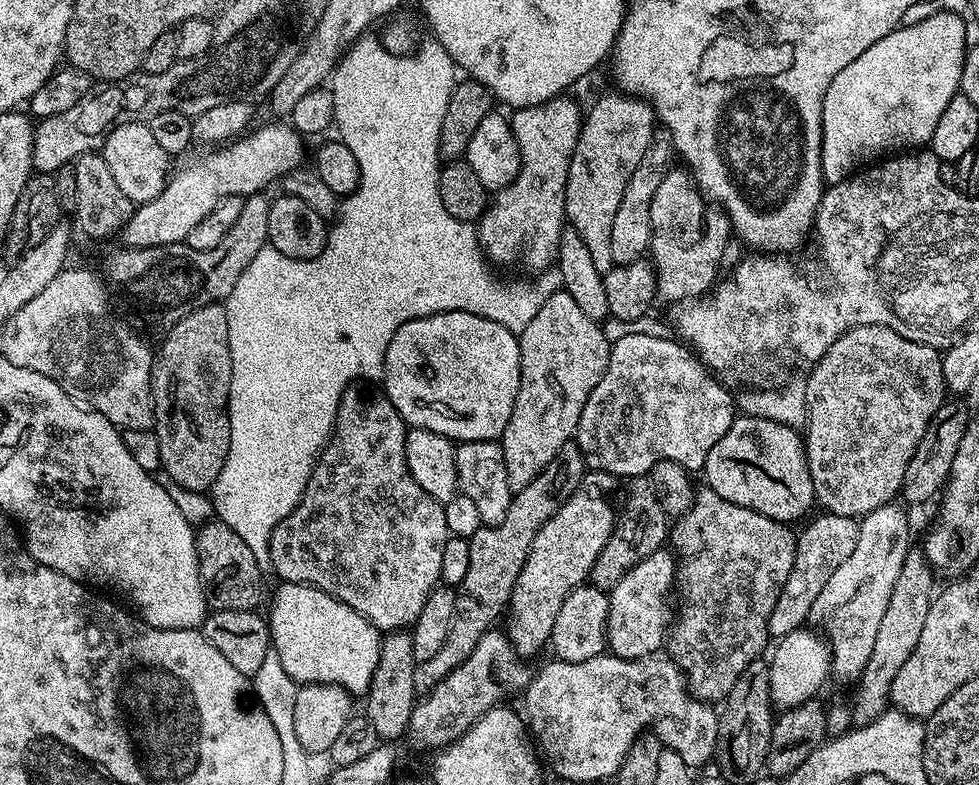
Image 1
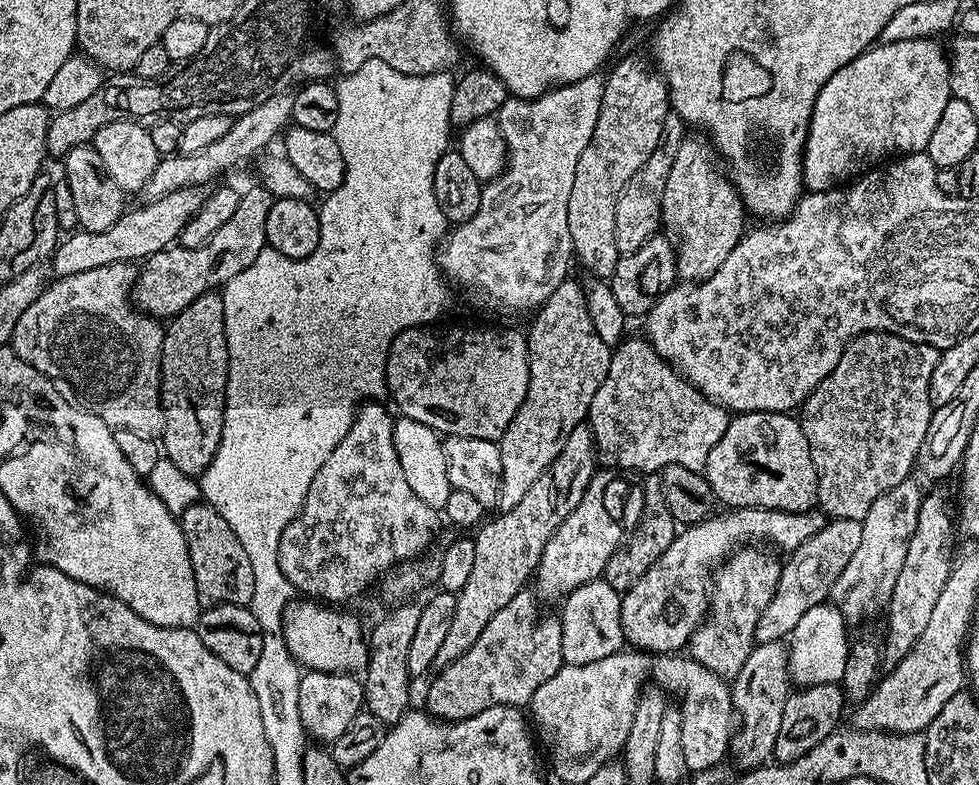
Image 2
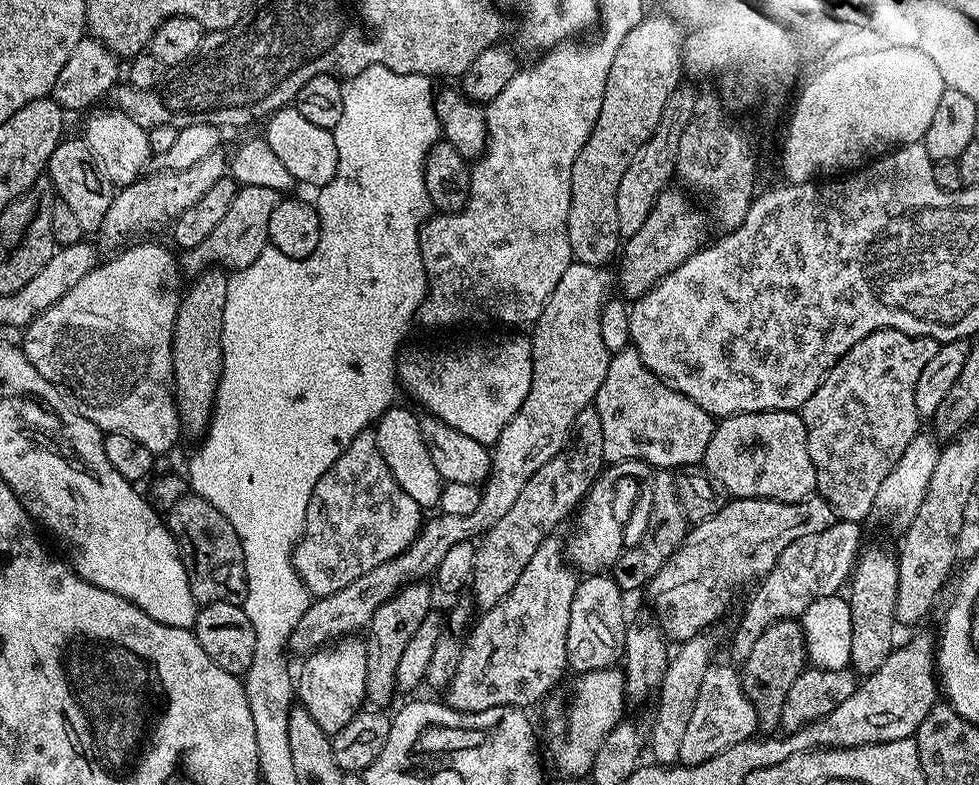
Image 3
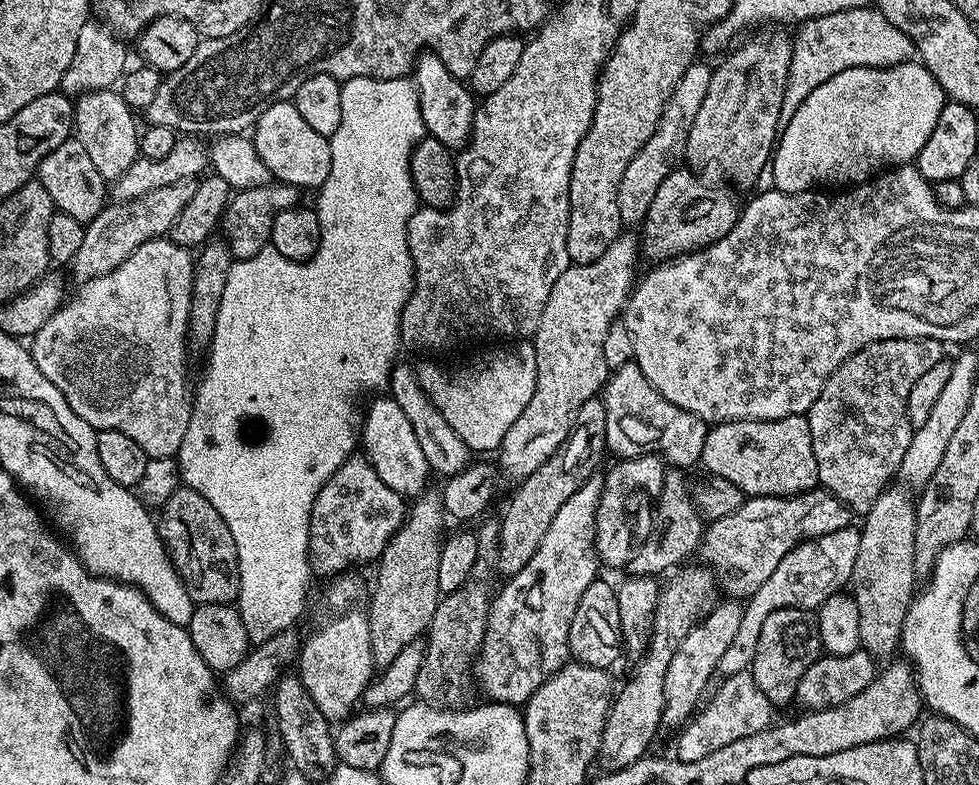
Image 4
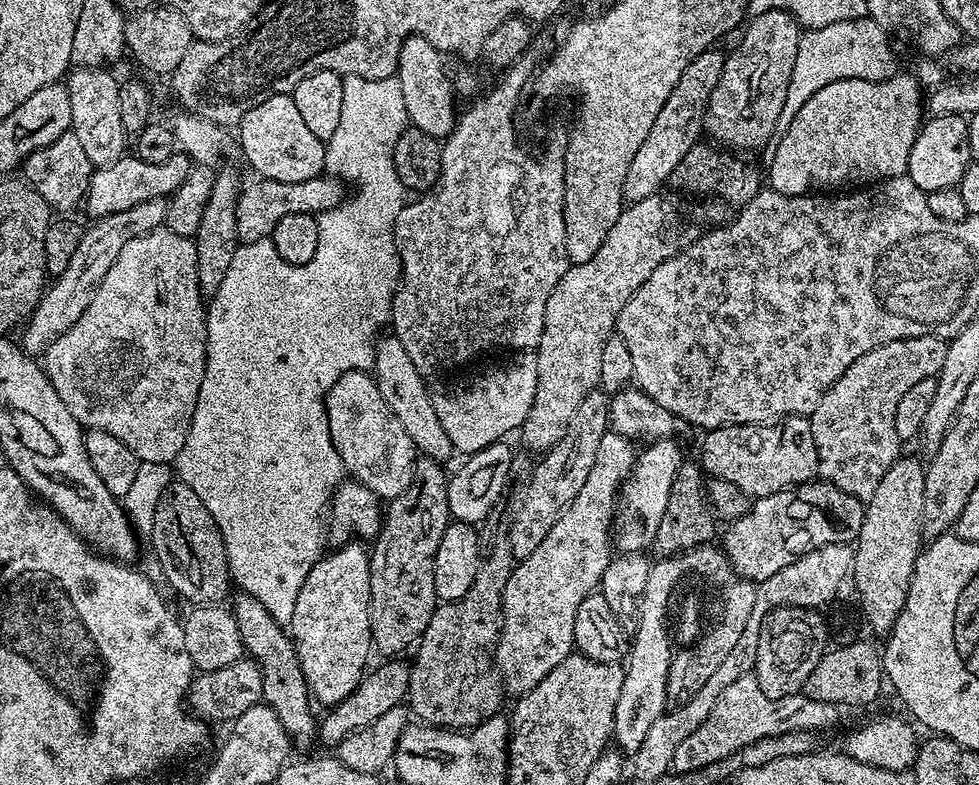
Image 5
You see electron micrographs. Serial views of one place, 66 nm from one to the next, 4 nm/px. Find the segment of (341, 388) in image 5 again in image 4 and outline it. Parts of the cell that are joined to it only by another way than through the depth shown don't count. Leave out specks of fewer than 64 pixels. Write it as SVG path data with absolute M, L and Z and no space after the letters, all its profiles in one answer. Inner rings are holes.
M376 398L368 408L368 417L362 420L362 452L374 466L378 478L399 496L415 498L429 487L430 471L426 457L418 446L417 435L400 406L391 398Z

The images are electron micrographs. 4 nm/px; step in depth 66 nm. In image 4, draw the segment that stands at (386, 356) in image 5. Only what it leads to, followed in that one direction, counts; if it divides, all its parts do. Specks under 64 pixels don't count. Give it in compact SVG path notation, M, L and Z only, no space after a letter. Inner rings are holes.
M395 365L389 378L388 387L389 397L398 403L403 414L409 419L417 435L418 446L422 449L422 454L426 457L429 471L435 475L440 474L442 478L453 476L460 473L462 469L468 467L472 460L472 451L464 442L454 434L454 430L447 425L445 418L439 413L425 391L422 390L421 384L416 378L415 371L411 365Z

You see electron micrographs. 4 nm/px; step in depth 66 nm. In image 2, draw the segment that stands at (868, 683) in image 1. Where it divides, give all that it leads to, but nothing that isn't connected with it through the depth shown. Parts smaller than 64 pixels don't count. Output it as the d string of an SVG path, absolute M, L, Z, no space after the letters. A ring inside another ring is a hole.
M932 492L923 497L918 510L918 526L914 526L914 534L910 534L910 546L906 546L906 559L902 562L902 570L898 573L898 582L894 582L894 590L886 605L888 612L888 629L882 637L882 664L885 669L898 666L906 654L914 646L918 638L922 638L922 630L930 623L930 613L938 603L942 594L942 586L946 586L946 578L950 578L954 555L952 556L952 524L954 528L954 508L940 492Z

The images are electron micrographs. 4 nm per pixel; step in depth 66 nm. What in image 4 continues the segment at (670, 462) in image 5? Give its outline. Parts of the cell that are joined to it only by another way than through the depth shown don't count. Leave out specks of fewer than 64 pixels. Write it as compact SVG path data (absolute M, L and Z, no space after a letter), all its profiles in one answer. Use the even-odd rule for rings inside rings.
M655 454L620 458L615 463L616 465L603 475L604 489L596 511L596 555L601 565L609 564L612 568L623 569L634 551L632 532L626 520L626 498L639 488L644 492L653 492L653 494L663 492L666 464Z

